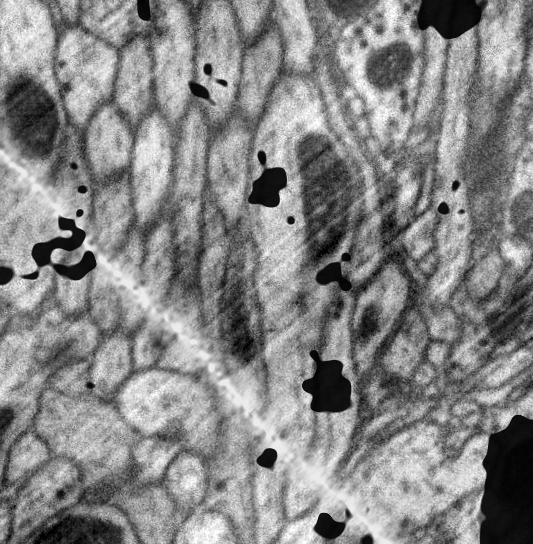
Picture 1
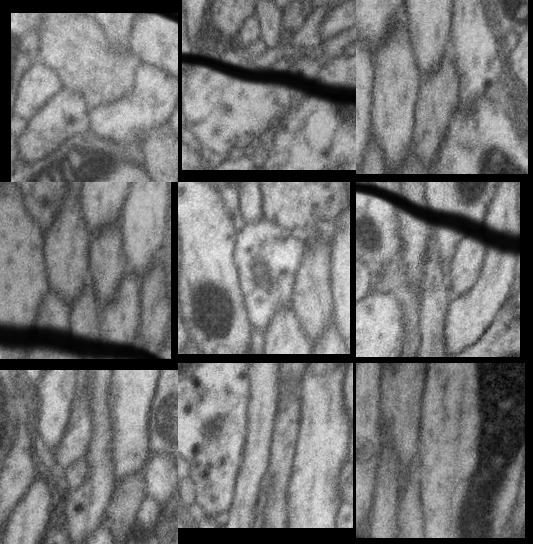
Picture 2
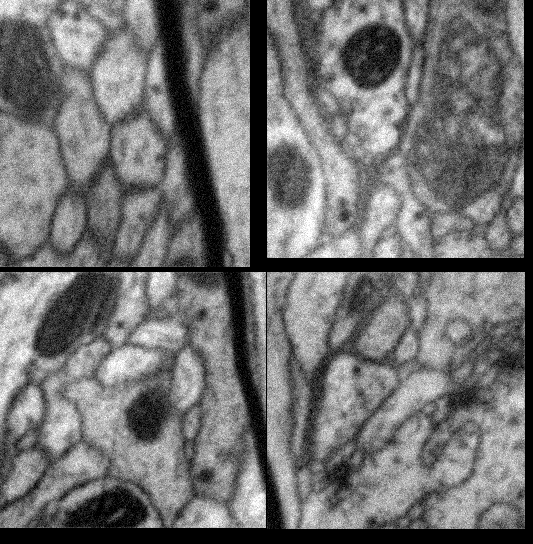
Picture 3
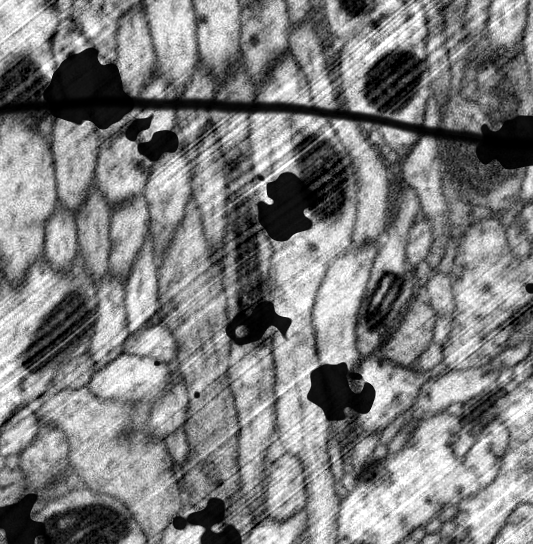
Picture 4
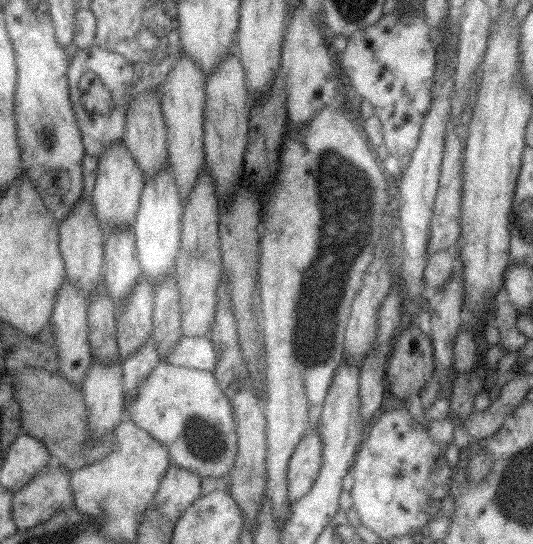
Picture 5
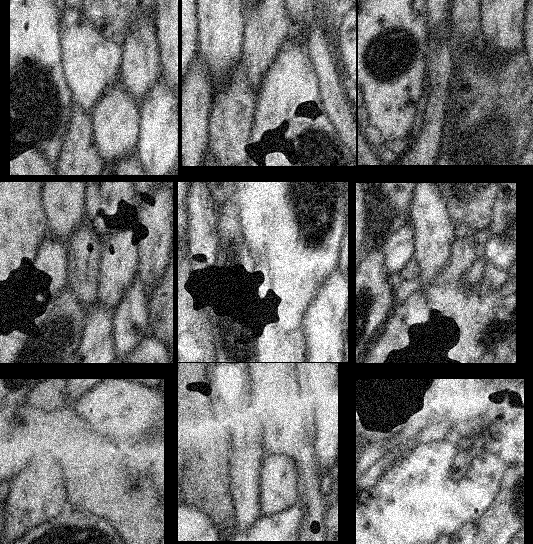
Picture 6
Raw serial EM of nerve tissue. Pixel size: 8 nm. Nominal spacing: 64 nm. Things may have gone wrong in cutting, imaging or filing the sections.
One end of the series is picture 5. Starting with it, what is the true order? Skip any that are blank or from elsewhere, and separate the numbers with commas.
5, 2, 1, 6, 4, 3

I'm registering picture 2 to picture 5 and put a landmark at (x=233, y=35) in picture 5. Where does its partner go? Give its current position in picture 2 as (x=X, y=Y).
(x=403, y=37)

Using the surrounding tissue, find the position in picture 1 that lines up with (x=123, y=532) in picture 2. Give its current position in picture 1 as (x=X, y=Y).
(x=477, y=318)

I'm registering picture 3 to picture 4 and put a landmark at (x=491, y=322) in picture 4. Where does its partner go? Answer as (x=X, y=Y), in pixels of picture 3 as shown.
(x=466, y=323)

